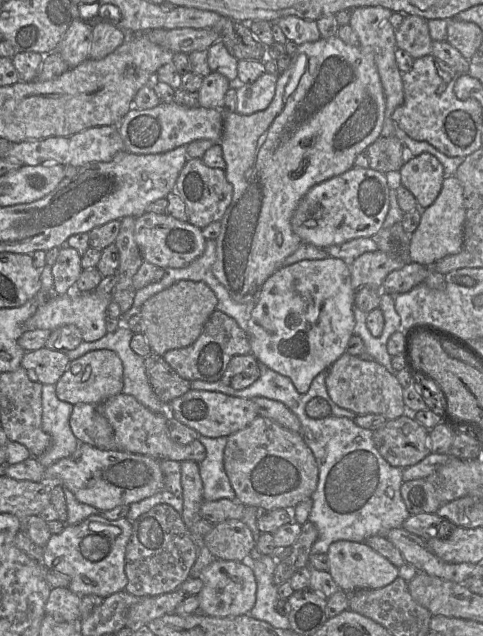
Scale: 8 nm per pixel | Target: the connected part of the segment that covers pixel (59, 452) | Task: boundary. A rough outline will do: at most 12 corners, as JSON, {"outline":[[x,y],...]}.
{"outline":[[43,385],[42,428],[52,439],[36,458],[44,468],[80,444],[69,424],[73,406]]}

